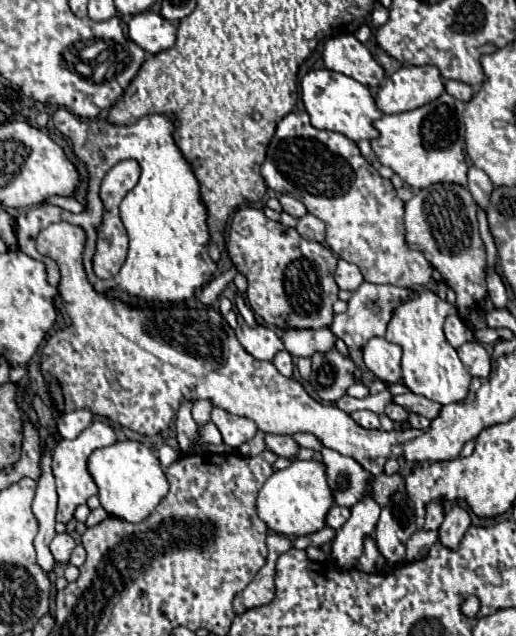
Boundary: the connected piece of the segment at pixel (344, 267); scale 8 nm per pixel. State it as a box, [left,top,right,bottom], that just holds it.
[335,260,363,292]

